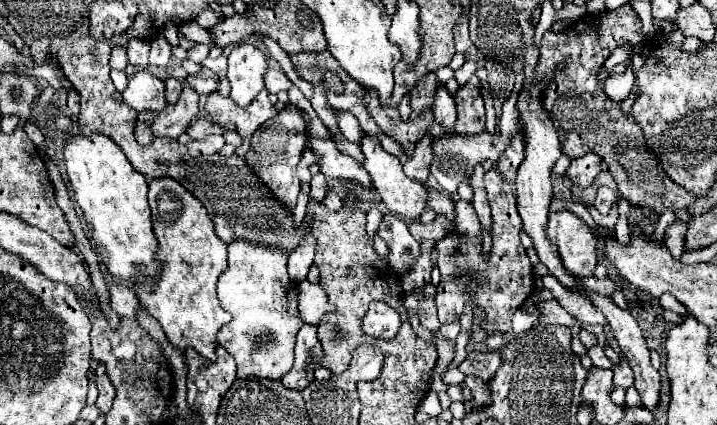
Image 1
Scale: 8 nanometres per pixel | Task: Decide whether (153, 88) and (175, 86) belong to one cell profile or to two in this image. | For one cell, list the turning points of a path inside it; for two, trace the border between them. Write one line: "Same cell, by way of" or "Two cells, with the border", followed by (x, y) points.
Two cells, with the border (164, 81), (164, 97), (166, 98), (167, 104)

